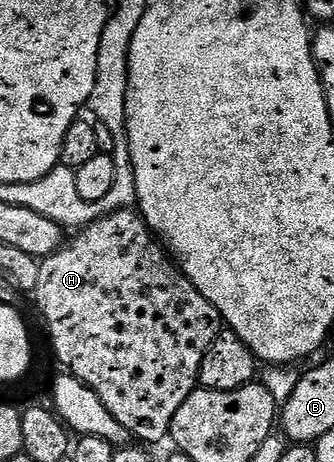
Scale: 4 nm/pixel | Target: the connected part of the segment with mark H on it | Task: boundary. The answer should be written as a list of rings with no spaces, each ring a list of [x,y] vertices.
[[[139,210],[115,211],[104,215],[101,219],[89,223],[77,235],[80,236],[73,243],[71,240],[59,251],[55,251],[53,255],[49,255],[47,259],[43,260],[38,273],[38,285],[34,298],[36,298],[37,305],[40,306],[41,313],[44,314],[44,323],[48,326],[49,337],[52,338],[52,351],[56,354],[57,361],[64,366],[61,368],[67,369],[74,378],[80,379],[92,389],[102,404],[106,405],[111,416],[129,430],[133,440],[139,441],[141,444],[160,443],[163,439],[169,438],[174,413],[178,413],[178,409],[182,409],[182,401],[186,401],[186,397],[190,397],[190,393],[197,390],[202,357],[206,357],[206,349],[210,349],[210,345],[219,337],[222,330],[220,314],[218,309],[214,309],[214,305],[210,305],[210,301],[206,301],[206,297],[202,297],[202,293],[198,293],[198,289],[194,289],[192,282],[184,276],[184,272],[173,262],[167,250],[149,231]]]

